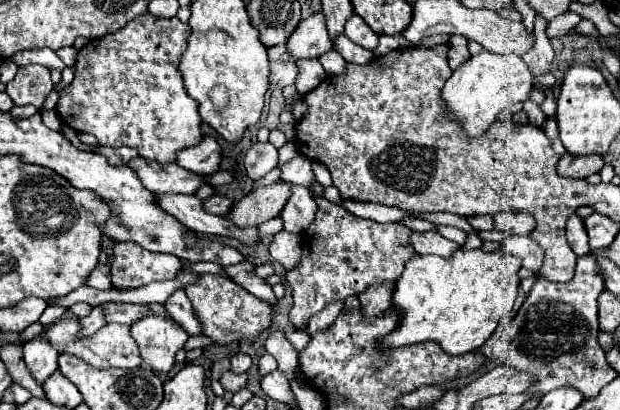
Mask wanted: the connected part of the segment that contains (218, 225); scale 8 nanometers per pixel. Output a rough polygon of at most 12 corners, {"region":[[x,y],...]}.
{"region":[[153,194],[155,204],[193,232],[259,240],[257,228],[237,230],[205,214],[195,194]]}

